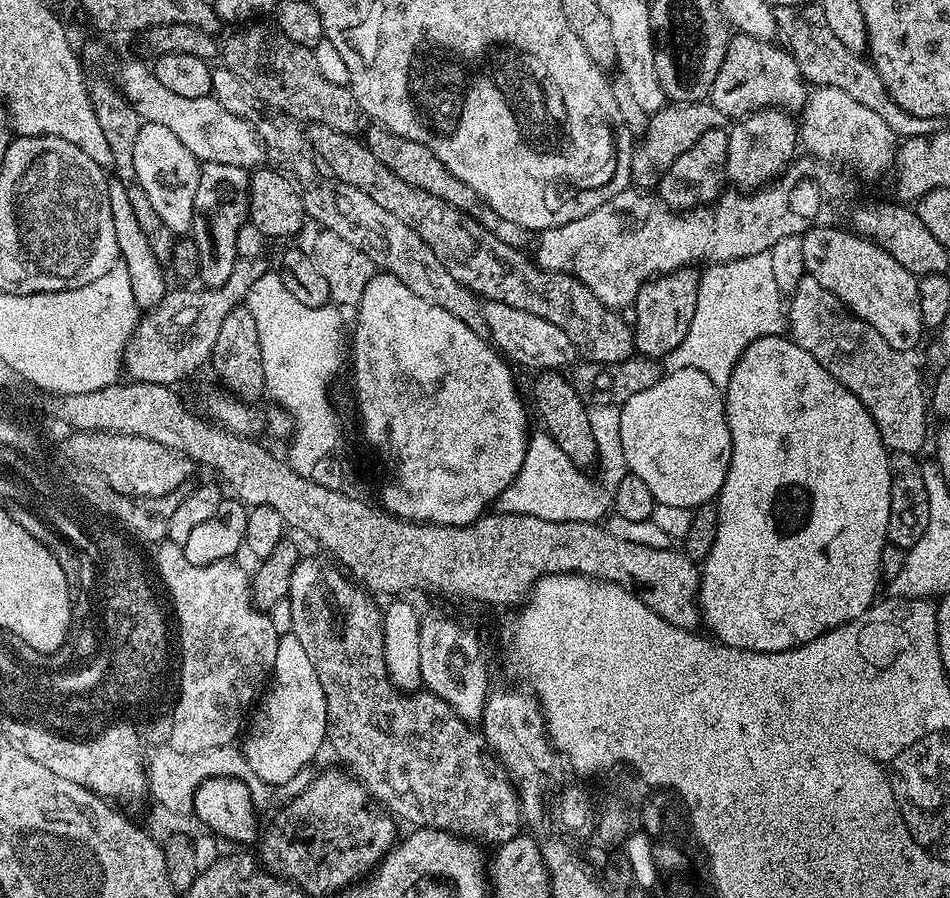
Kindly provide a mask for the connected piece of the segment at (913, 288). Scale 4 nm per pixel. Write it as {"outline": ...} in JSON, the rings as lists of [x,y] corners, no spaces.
{"outline":[[[817,226],[811,228],[800,237],[802,242],[802,258],[807,275],[813,276],[821,286],[826,286],[830,294],[834,294],[859,320],[865,320],[894,350],[905,354],[911,353],[911,348],[920,340],[920,335],[926,332],[922,322],[922,310],[918,298],[917,277],[906,270],[906,266],[898,266],[894,258],[886,250],[882,250],[873,240],[865,240],[851,230],[843,232],[840,226]]]}

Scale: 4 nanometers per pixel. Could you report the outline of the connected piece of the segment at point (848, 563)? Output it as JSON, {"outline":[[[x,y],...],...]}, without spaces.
{"outline":[[[787,335],[763,336],[754,342],[750,342],[750,346],[746,346],[746,350],[738,358],[736,365],[732,367],[730,382],[728,387],[723,389],[722,395],[724,397],[726,422],[728,423],[730,438],[732,439],[732,453],[730,454],[730,466],[726,470],[726,478],[722,482],[722,490],[714,501],[717,510],[717,533],[714,534],[713,545],[710,546],[707,556],[702,561],[699,599],[700,614],[703,623],[705,625],[708,623],[709,630],[707,629],[707,631],[719,643],[729,644],[732,648],[741,648],[747,652],[784,652],[787,648],[801,648],[806,642],[818,638],[824,632],[829,632],[832,628],[837,628],[854,618],[858,618],[867,608],[871,608],[877,599],[876,587],[881,587],[882,584],[880,579],[880,559],[882,558],[884,545],[888,543],[888,523],[890,522],[890,486],[892,485],[890,482],[890,466],[888,465],[890,453],[884,447],[882,438],[878,434],[878,426],[874,422],[874,418],[870,418],[866,406],[862,406],[862,402],[858,402],[858,398],[854,394],[850,394],[850,390],[846,390],[846,386],[842,386],[842,382],[838,382],[838,378],[834,378],[834,374],[830,374],[821,364],[814,362],[814,358],[810,358],[810,354],[806,354],[806,350],[802,350],[802,346],[795,344]]]}

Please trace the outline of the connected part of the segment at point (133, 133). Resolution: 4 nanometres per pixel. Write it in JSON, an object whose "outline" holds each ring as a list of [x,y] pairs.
{"outline":[[[92,80],[88,85],[88,97],[94,106],[94,115],[98,117],[98,126],[102,126],[102,134],[106,134],[106,146],[110,146],[112,155],[112,168],[115,179],[122,186],[126,187],[126,195],[130,200],[134,215],[138,218],[141,232],[146,236],[146,240],[153,250],[155,258],[161,262],[171,261],[172,250],[176,244],[177,237],[158,218],[158,213],[154,211],[154,205],[150,202],[150,197],[146,195],[146,190],[136,182],[134,174],[134,142],[138,142],[138,130],[142,123],[138,110],[124,97],[115,83],[108,80]]]}

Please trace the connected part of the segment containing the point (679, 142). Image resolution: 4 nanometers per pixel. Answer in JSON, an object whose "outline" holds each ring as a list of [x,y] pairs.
{"outline":[[[711,102],[699,104],[678,104],[665,106],[651,113],[648,117],[648,128],[632,150],[632,184],[636,186],[656,186],[660,183],[661,176],[702,134],[721,127],[726,117],[718,111]]]}

